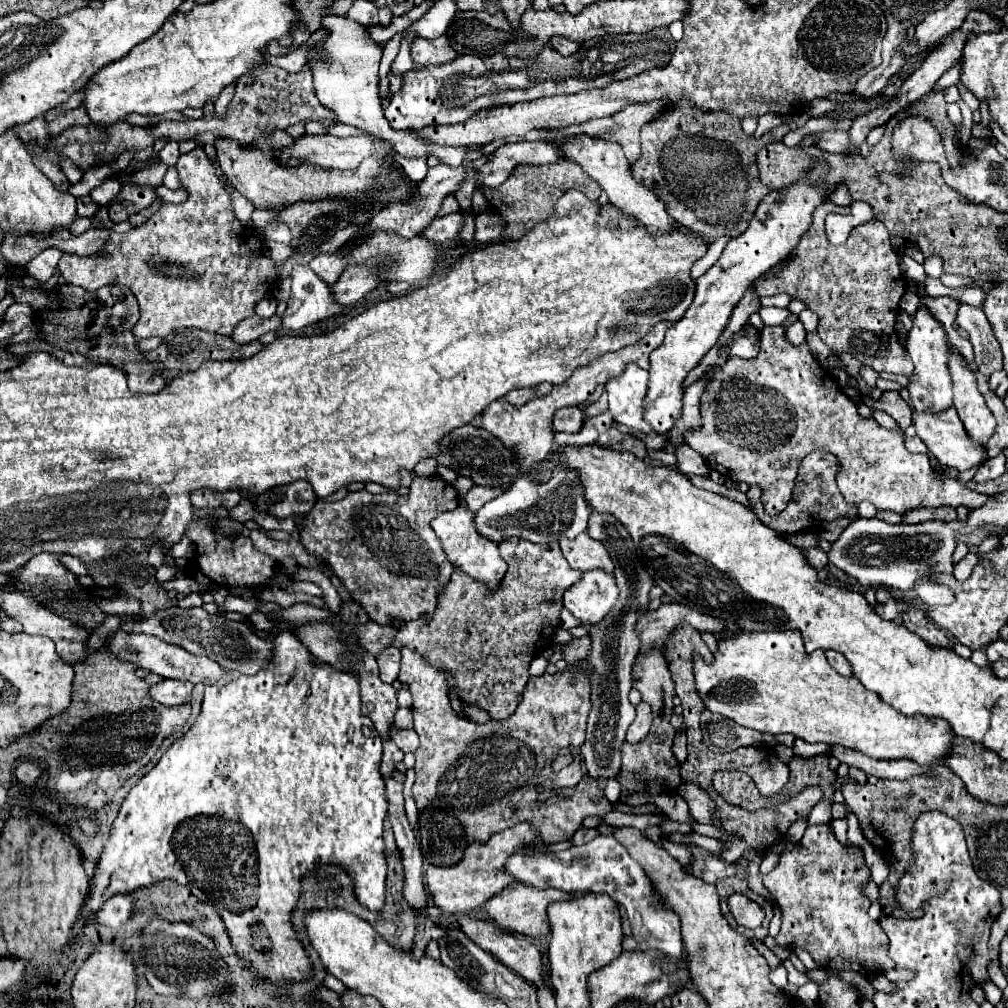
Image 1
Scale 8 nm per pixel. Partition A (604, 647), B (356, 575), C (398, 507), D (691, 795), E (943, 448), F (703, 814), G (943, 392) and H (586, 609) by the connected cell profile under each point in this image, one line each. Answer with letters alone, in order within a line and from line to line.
A
B C
D F
E
G
H

